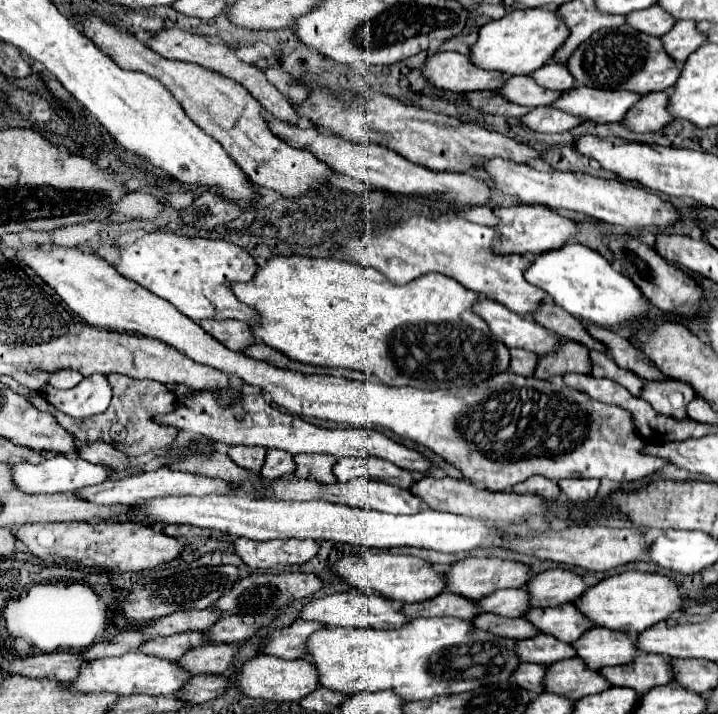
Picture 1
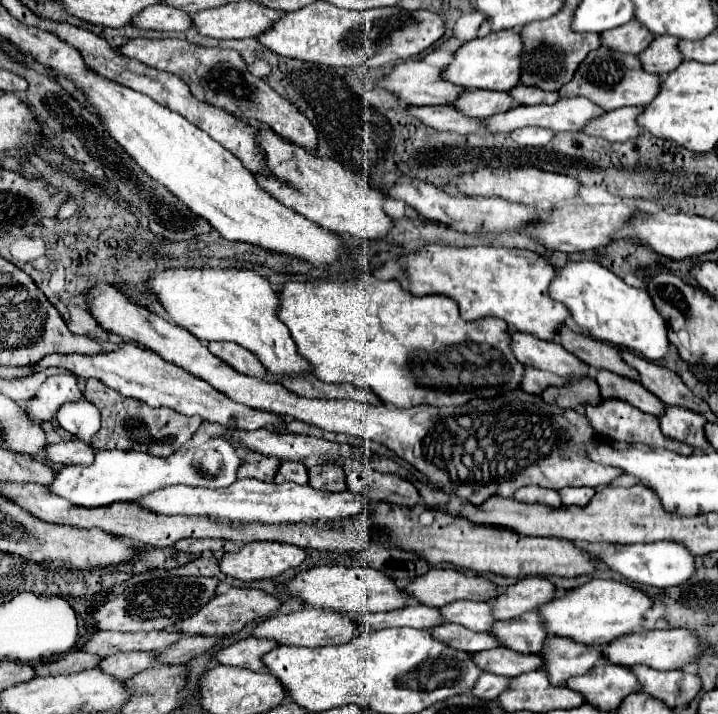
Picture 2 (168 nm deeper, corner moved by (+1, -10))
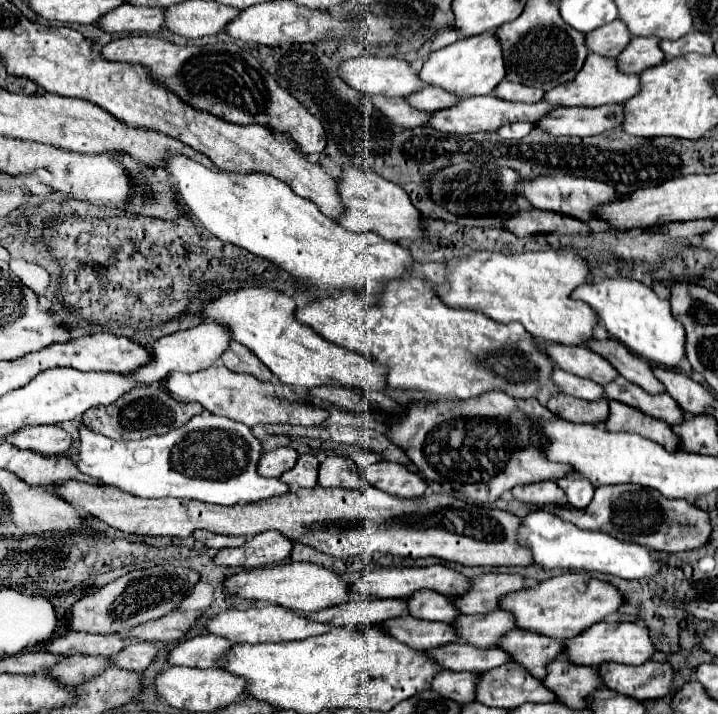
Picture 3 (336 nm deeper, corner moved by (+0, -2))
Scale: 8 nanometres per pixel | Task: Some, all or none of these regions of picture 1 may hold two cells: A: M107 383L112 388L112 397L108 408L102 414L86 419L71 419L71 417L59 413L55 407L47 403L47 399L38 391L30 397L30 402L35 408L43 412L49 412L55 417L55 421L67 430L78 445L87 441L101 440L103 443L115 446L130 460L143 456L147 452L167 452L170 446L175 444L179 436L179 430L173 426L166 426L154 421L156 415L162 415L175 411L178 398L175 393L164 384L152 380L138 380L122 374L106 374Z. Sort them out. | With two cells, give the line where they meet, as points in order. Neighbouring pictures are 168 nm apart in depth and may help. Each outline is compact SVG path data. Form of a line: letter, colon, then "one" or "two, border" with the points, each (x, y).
A: one

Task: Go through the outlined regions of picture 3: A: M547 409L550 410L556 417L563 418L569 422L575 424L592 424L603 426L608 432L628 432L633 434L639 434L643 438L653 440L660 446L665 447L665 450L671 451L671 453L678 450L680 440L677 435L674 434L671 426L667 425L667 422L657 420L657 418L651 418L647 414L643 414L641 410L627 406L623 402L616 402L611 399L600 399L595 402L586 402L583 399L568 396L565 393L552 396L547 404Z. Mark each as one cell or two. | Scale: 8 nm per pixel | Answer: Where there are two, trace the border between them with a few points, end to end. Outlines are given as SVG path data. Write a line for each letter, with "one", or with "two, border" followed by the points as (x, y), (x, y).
A: two, border (608, 399), (607, 405), (609, 409), (603, 425)

